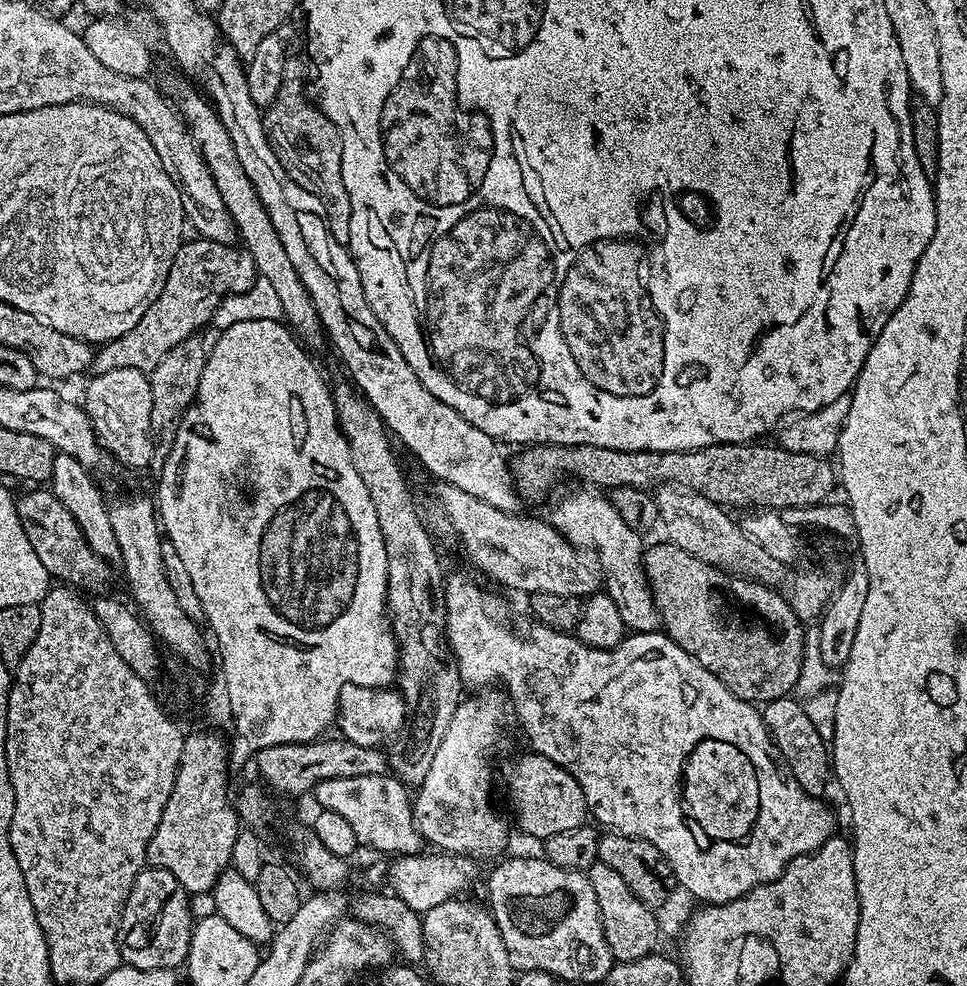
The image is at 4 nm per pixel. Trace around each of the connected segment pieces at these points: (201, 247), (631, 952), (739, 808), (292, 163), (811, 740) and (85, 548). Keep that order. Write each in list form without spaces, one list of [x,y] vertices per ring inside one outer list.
[[[203,238],[185,239],[170,266],[162,294],[152,301],[150,310],[146,310],[134,330],[119,336],[117,340],[108,341],[93,355],[91,371],[99,374],[119,368],[133,368],[151,374],[154,366],[158,366],[158,362],[162,362],[162,358],[166,358],[166,354],[170,354],[178,342],[197,335],[204,330],[200,328],[212,324],[212,316],[224,299],[250,290],[256,279],[258,273],[254,258],[250,258],[243,247]]]
[[[597,862],[587,869],[586,875],[590,886],[594,886],[594,898],[598,898],[602,930],[606,934],[613,961],[638,960],[653,955],[657,951],[656,943],[660,940],[657,913],[636,897],[634,890],[626,886],[626,881],[612,867]]]
[[[700,736],[684,752],[678,770],[678,812],[696,852],[708,856],[708,852],[732,844],[736,848],[732,860],[744,860],[740,844],[744,848],[752,844],[752,836],[760,828],[760,812],[764,812],[764,804],[760,804],[760,772],[764,772],[764,764],[756,756],[748,756],[744,748],[736,748],[736,744],[720,740],[720,736]]]
[[[285,59],[282,90],[278,92],[278,98],[263,113],[264,127],[268,129],[268,139],[279,152],[284,167],[296,174],[304,172],[303,179],[307,187],[315,192],[324,204],[330,234],[334,234],[338,243],[347,246],[350,242],[352,211],[350,194],[342,182],[342,138],[335,126],[325,122],[323,112],[310,99],[306,91],[306,64],[303,59],[301,60]]]
[[[786,695],[763,705],[764,725],[768,727],[771,743],[783,767],[801,784],[805,792],[820,794],[828,780],[830,784],[830,748],[810,722],[810,715],[806,714],[803,703],[799,699],[792,699],[791,695]]]
[[[36,486],[33,492],[24,492],[21,496],[15,497],[16,513],[22,522],[22,530],[26,530],[26,539],[30,541],[30,546],[34,546],[34,554],[38,554],[38,562],[46,566],[49,577],[58,579],[60,582],[67,582],[85,593],[104,594],[109,591],[108,583],[112,580],[113,565],[107,560],[103,560],[94,550],[90,548],[90,542],[82,534],[78,522],[58,502],[58,498],[44,486]]]

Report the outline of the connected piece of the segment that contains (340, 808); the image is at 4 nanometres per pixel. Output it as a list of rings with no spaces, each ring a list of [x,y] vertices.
[[[366,774],[362,778],[330,778],[317,784],[314,797],[326,812],[342,814],[358,834],[358,842],[365,849],[392,852],[393,857],[415,856],[421,851],[422,837],[418,821],[412,814],[413,797],[409,789],[391,774]]]

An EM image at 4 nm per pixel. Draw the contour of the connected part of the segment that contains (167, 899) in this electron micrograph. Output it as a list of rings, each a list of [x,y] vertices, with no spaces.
[[[146,866],[134,878],[134,886],[130,890],[130,898],[124,907],[124,913],[120,919],[120,958],[121,961],[138,970],[158,970],[159,968],[179,969],[188,959],[190,950],[190,938],[192,937],[192,925],[194,915],[188,905],[190,893],[180,885],[170,874],[170,870]]]

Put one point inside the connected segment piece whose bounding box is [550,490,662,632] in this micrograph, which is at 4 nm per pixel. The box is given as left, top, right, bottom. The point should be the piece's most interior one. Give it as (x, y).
(587, 519)

